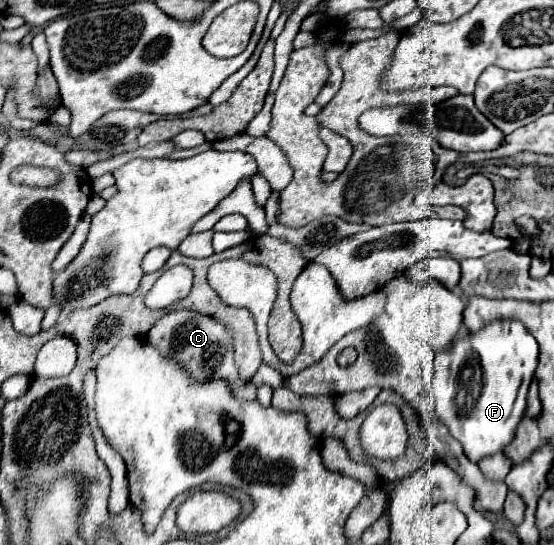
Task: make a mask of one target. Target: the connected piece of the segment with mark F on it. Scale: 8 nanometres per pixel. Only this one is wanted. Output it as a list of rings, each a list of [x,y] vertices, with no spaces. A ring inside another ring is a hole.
[[[494,321],[478,333],[462,333],[452,349],[436,355],[436,379],[442,383],[436,393],[436,415],[460,441],[470,461],[500,453],[512,441],[526,417],[526,397],[536,365],[538,343],[520,321]]]

